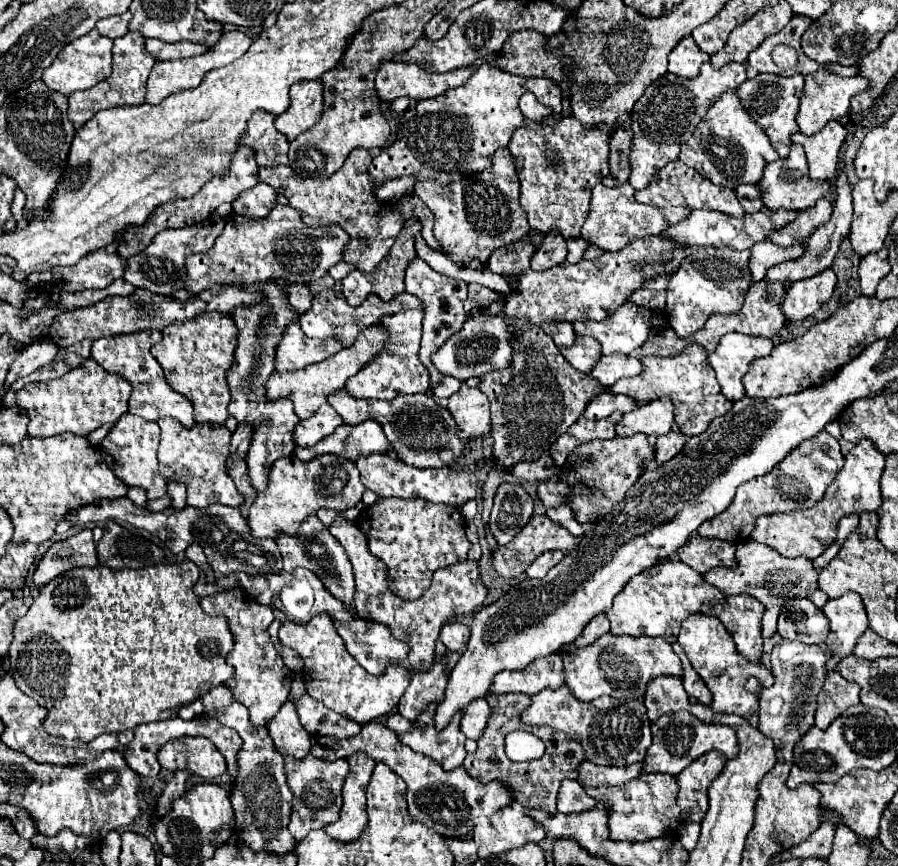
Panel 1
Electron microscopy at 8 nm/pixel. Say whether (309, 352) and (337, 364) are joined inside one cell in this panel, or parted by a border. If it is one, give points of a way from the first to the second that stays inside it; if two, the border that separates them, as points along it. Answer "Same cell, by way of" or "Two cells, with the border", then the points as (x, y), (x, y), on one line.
Two cells, with the border (275, 370), (279, 372), (297, 371), (314, 363), (321, 363), (343, 348)

